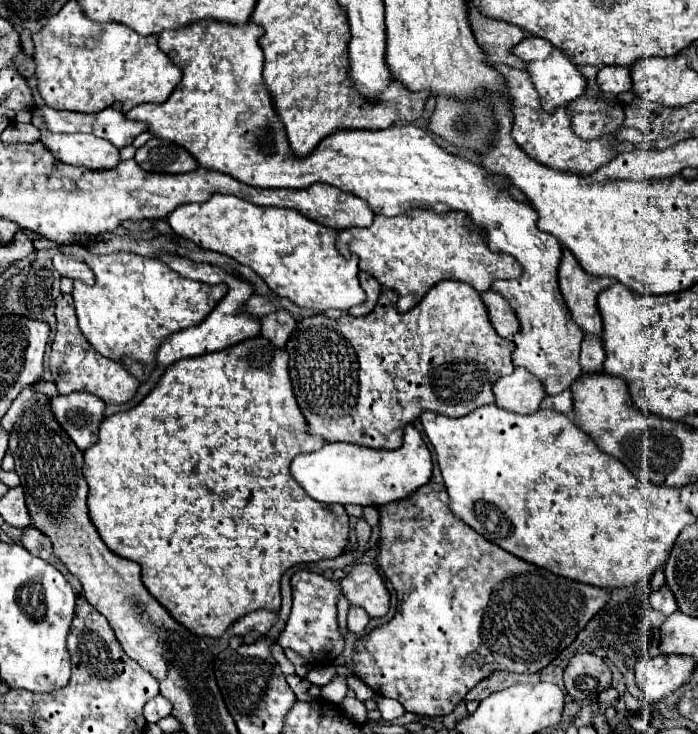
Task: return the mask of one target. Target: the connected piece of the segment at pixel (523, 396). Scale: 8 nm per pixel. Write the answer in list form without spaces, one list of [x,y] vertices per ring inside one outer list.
[[[515,368],[513,374],[501,376],[495,386],[495,404],[515,414],[533,414],[545,398],[543,384],[525,368]]]

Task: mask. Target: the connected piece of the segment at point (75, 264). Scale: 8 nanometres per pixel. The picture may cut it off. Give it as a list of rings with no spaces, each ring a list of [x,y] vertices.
[[[55,254],[53,266],[55,266],[55,270],[57,270],[61,276],[69,276],[69,278],[73,278],[73,280],[79,278],[79,280],[83,280],[83,282],[89,284],[89,286],[93,286],[93,282],[95,282],[91,268],[85,266],[85,262],[79,262],[79,260],[75,260],[75,258],[67,256],[67,254]]]

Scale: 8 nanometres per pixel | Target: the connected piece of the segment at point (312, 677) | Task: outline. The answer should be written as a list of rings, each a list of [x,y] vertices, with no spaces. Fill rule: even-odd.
[[[329,666],[329,668],[313,668],[313,670],[309,670],[307,672],[307,680],[311,682],[311,684],[315,684],[315,686],[325,686],[327,682],[331,682],[331,678],[335,676],[335,668],[333,666]]]

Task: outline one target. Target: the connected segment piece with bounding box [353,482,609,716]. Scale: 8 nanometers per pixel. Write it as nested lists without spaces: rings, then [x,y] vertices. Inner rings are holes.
[[[429,482],[429,484],[421,486],[407,500],[381,506],[379,514],[381,514],[381,546],[379,546],[379,554],[377,554],[377,564],[385,572],[385,576],[389,578],[389,582],[393,584],[393,588],[399,594],[399,612],[393,616],[391,622],[379,626],[379,628],[373,628],[367,636],[356,641],[353,666],[355,666],[357,678],[361,678],[371,690],[375,690],[375,694],[399,700],[407,712],[423,714],[423,716],[445,716],[445,714],[451,714],[455,710],[455,706],[463,700],[463,696],[473,686],[477,686],[483,678],[487,678],[495,670],[505,670],[505,672],[539,672],[539,670],[543,670],[553,658],[557,658],[559,652],[563,652],[575,640],[577,632],[581,632],[585,628],[589,618],[593,618],[609,598],[609,592],[603,588],[579,584],[575,580],[555,576],[549,570],[543,570],[537,566],[533,570],[533,564],[505,552],[503,548],[491,544],[489,540],[485,540],[481,534],[471,530],[471,526],[467,526],[463,520],[459,520],[451,514],[449,496],[447,496],[447,490],[443,484]],[[485,654],[489,654],[491,660],[485,660]]]

